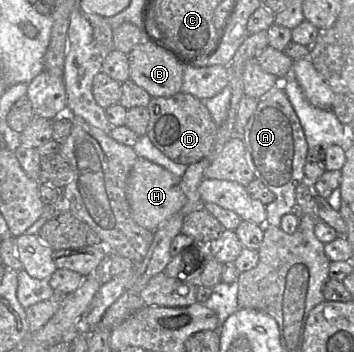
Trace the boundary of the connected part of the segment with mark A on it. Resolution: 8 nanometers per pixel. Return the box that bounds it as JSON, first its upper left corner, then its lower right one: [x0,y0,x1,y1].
[243,85,310,227]

